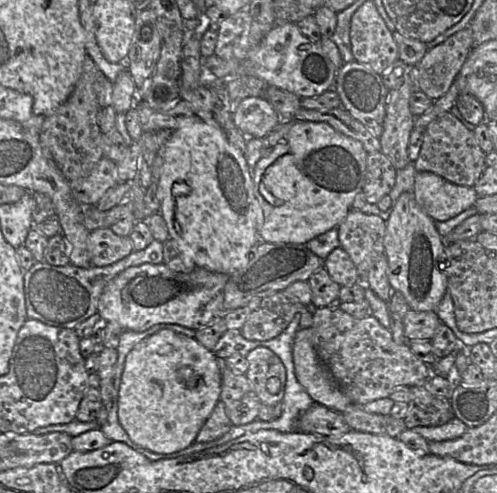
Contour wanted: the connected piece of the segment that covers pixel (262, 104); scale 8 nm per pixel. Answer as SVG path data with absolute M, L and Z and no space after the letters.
M247 97L233 108L233 122L245 137L264 138L281 120L263 98Z

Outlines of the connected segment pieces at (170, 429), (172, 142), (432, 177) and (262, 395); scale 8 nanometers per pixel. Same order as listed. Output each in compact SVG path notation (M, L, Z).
M162 329L139 342L126 356L117 394L118 422L130 440L148 451L171 454L185 449L195 438L220 400L218 358L194 337Z
M196 115L185 119L178 128L172 130L172 134L165 143L161 154L164 159L162 173L158 180L157 198L160 203L159 213L162 215L167 229L169 238L174 240L180 253L192 260L196 267L205 268L207 270L231 275L238 269L244 267L251 257L254 248L260 242L258 230L260 228L260 205L254 195L254 183L252 180L252 169L249 168L244 153L237 147L233 146L226 138L222 129L216 128Z
M428 171L416 172L414 196L434 221L446 221L474 206L478 198L473 187L451 183Z
M257 347L245 356L248 368L245 373L261 404L274 406L282 401L285 392L286 370L281 359L266 347Z

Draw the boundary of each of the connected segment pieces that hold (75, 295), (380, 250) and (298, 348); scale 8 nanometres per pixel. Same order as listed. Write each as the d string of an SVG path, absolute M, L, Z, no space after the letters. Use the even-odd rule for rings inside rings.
M152 240L143 250L133 250L125 258L108 266L90 266L81 268L70 263L54 266L45 261L35 262L24 273L24 296L28 319L61 328L74 329L80 323L97 312L101 294L110 280L131 266L144 263L161 264L163 262L163 242Z
M350 210L346 218L338 226L338 237L340 247L350 256L356 266L359 282L366 285L366 280L370 270L378 261L380 256L384 255L384 236L386 231L386 222L379 216L365 214L360 210Z
M311 327L296 332L292 355L296 378L315 403L341 413L350 405L357 405L341 391L329 369L320 361Z

